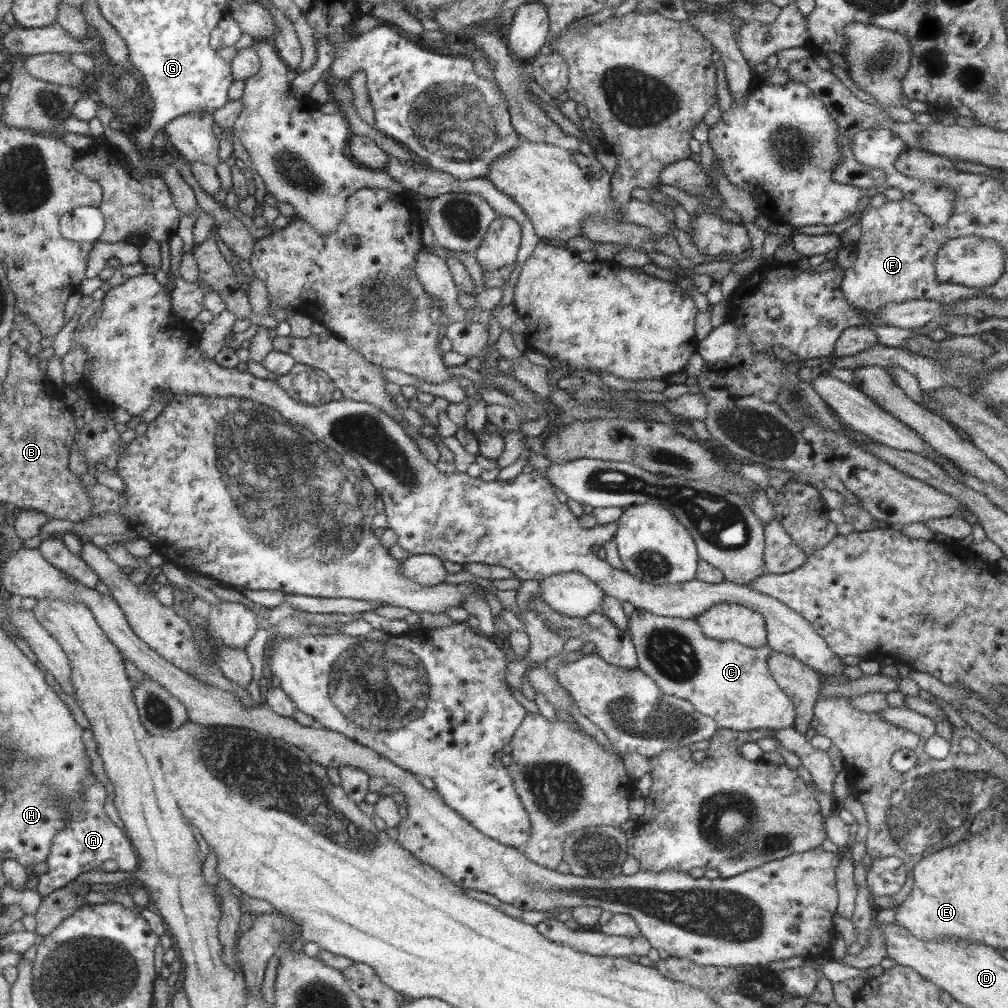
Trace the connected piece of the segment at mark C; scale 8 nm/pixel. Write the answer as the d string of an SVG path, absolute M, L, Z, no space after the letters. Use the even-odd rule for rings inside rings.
M634 610L627 618L628 634L636 649L637 668L656 681L661 692L688 700L697 712L712 717L717 729L727 728L745 732L749 730L794 728L795 704L779 687L768 668L769 653L773 650L766 644L749 648L735 640L715 640L704 635L696 619L679 619L656 616L646 611Z

